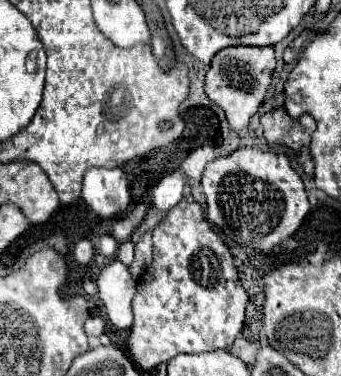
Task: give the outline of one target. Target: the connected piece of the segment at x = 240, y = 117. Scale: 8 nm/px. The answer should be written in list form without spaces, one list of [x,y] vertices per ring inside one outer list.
[[[227,47],[213,57],[211,69],[205,75],[205,93],[211,97],[211,101],[217,101],[221,109],[225,109],[231,129],[239,131],[249,125],[251,115],[259,109],[259,105],[265,99],[265,91],[271,83],[273,69],[273,47]]]

